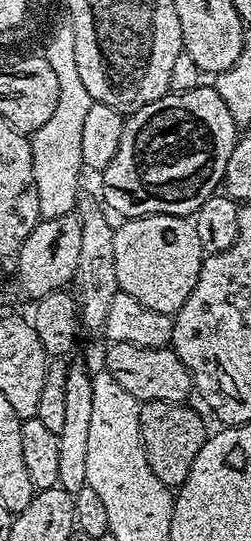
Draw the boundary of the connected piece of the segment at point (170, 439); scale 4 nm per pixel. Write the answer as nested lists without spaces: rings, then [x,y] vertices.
[[[146,402],[141,407],[139,424],[151,472],[159,476],[163,485],[180,488],[191,472],[191,464],[195,464],[195,456],[199,456],[199,448],[205,443],[204,420],[185,402]]]

